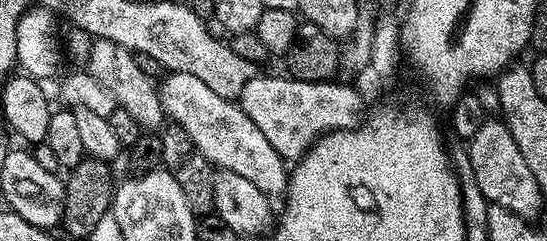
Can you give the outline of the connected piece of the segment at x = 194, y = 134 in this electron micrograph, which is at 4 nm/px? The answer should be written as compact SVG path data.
M167 73L158 89L165 115L183 128L213 167L237 172L269 198L287 193L289 171L285 159L235 101L218 96L198 76L189 73Z

